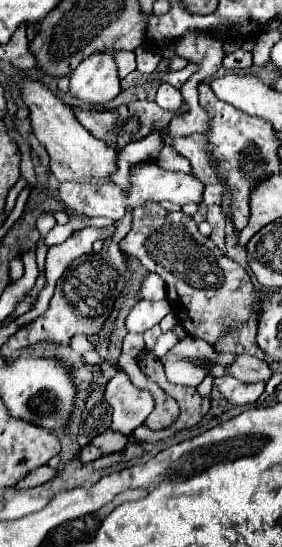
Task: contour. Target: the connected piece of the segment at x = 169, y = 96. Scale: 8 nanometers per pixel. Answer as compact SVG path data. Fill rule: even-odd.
M162 83L156 93L156 103L166 111L178 111L182 107L182 93L180 89L172 87L170 83Z

